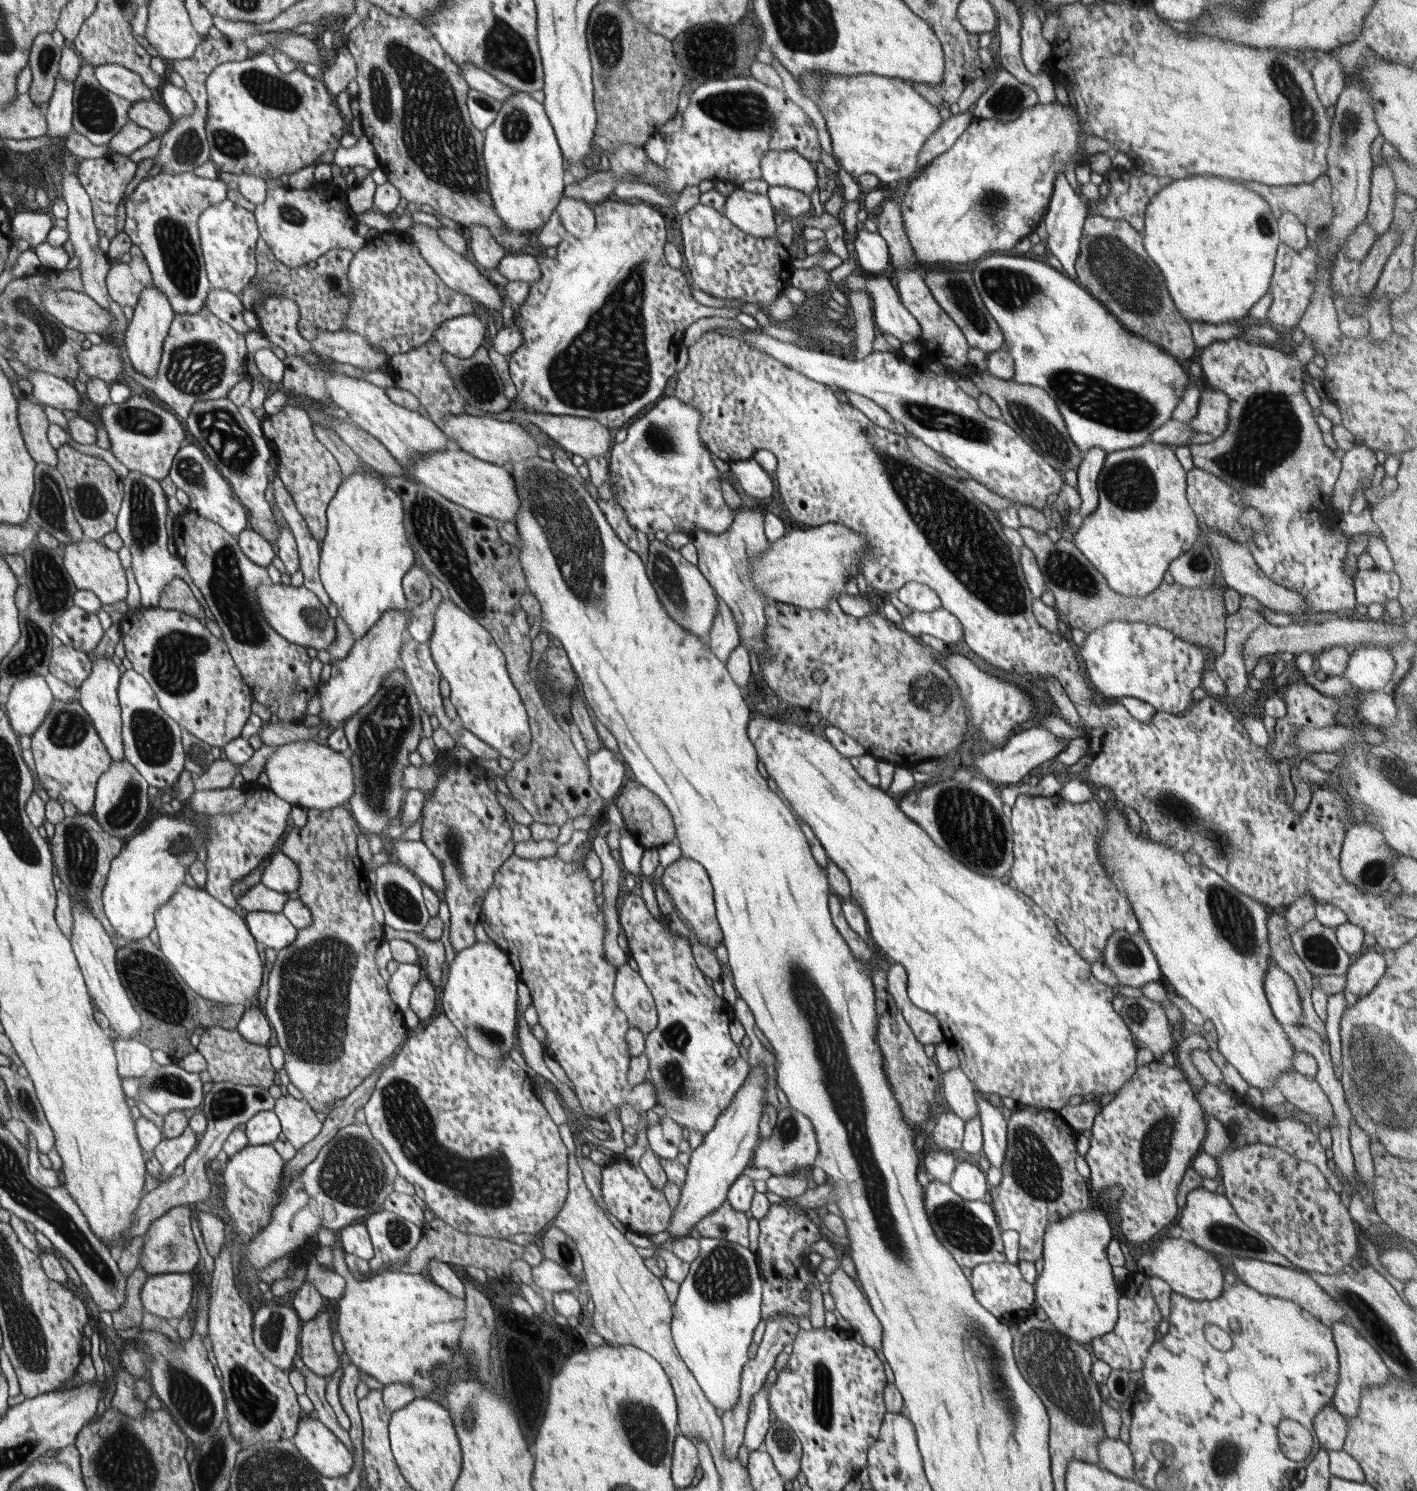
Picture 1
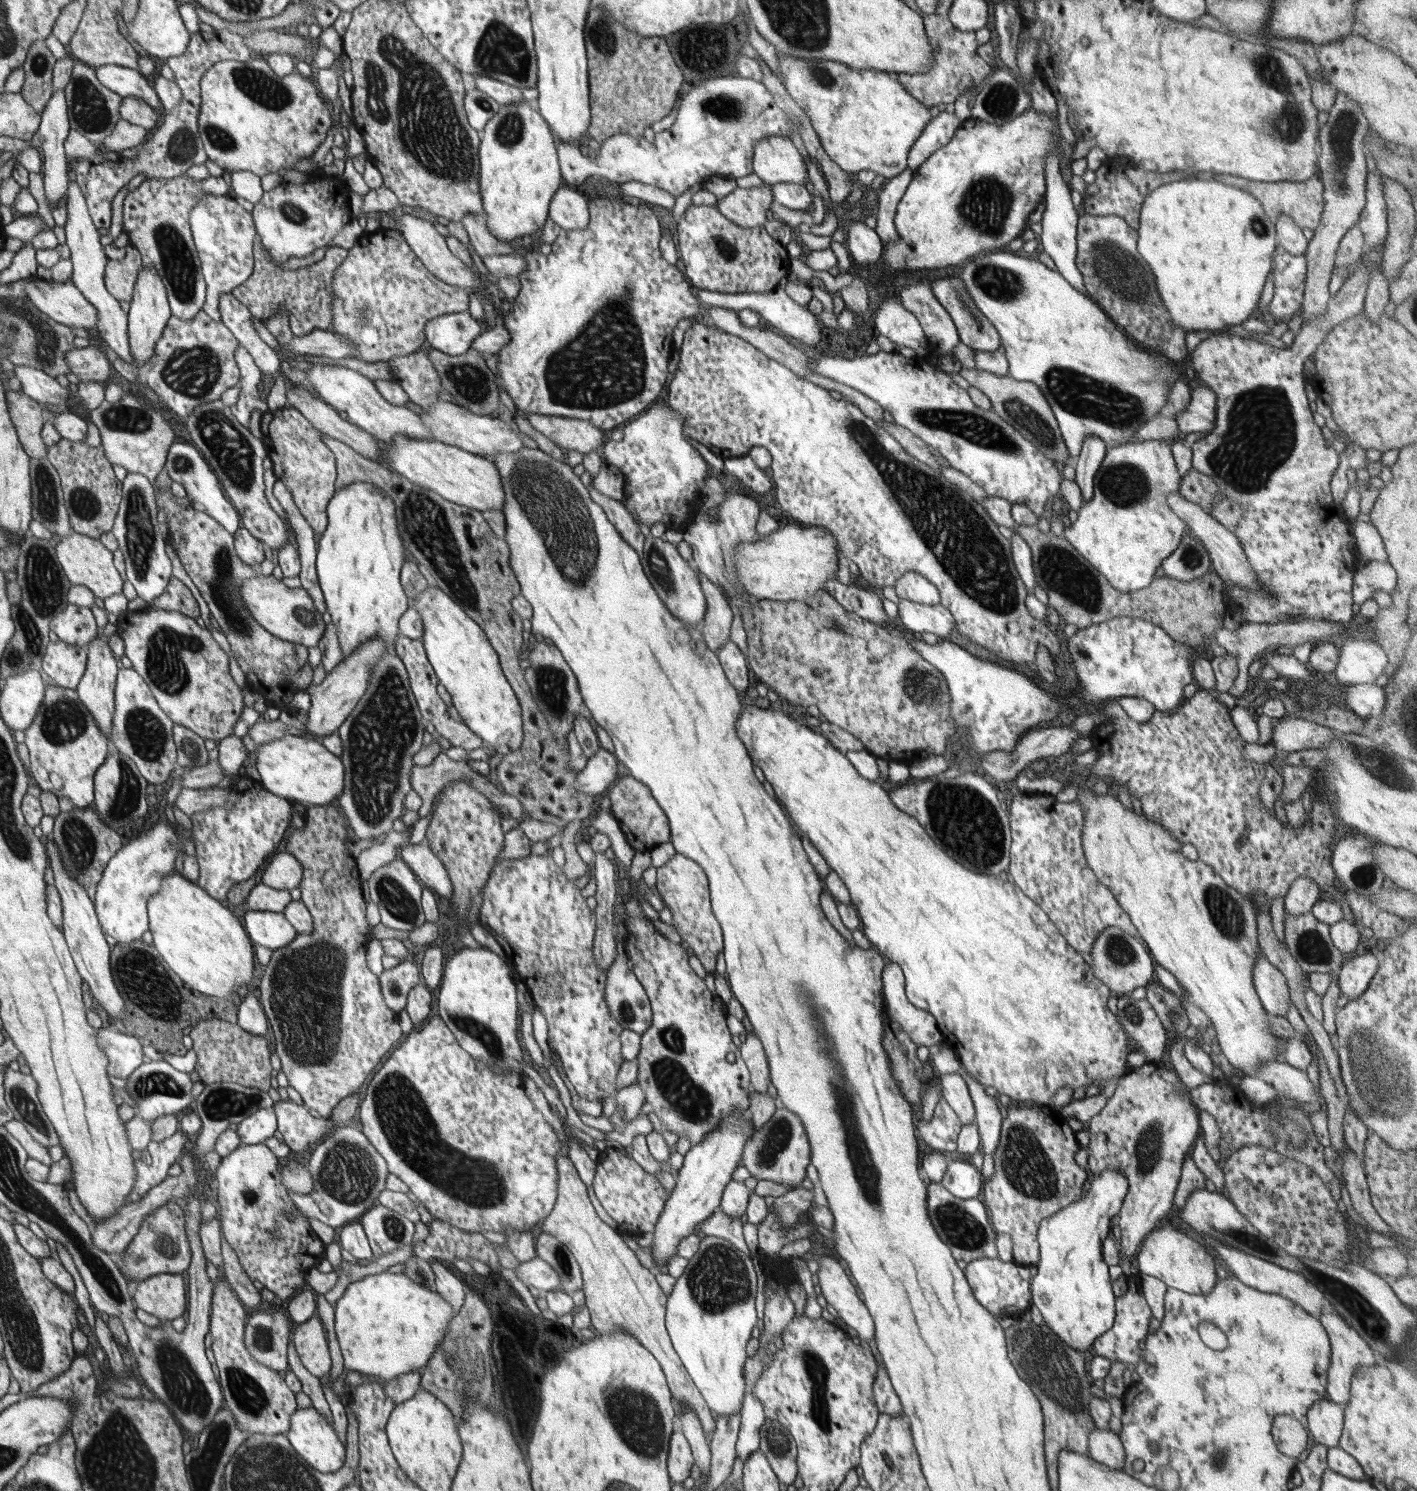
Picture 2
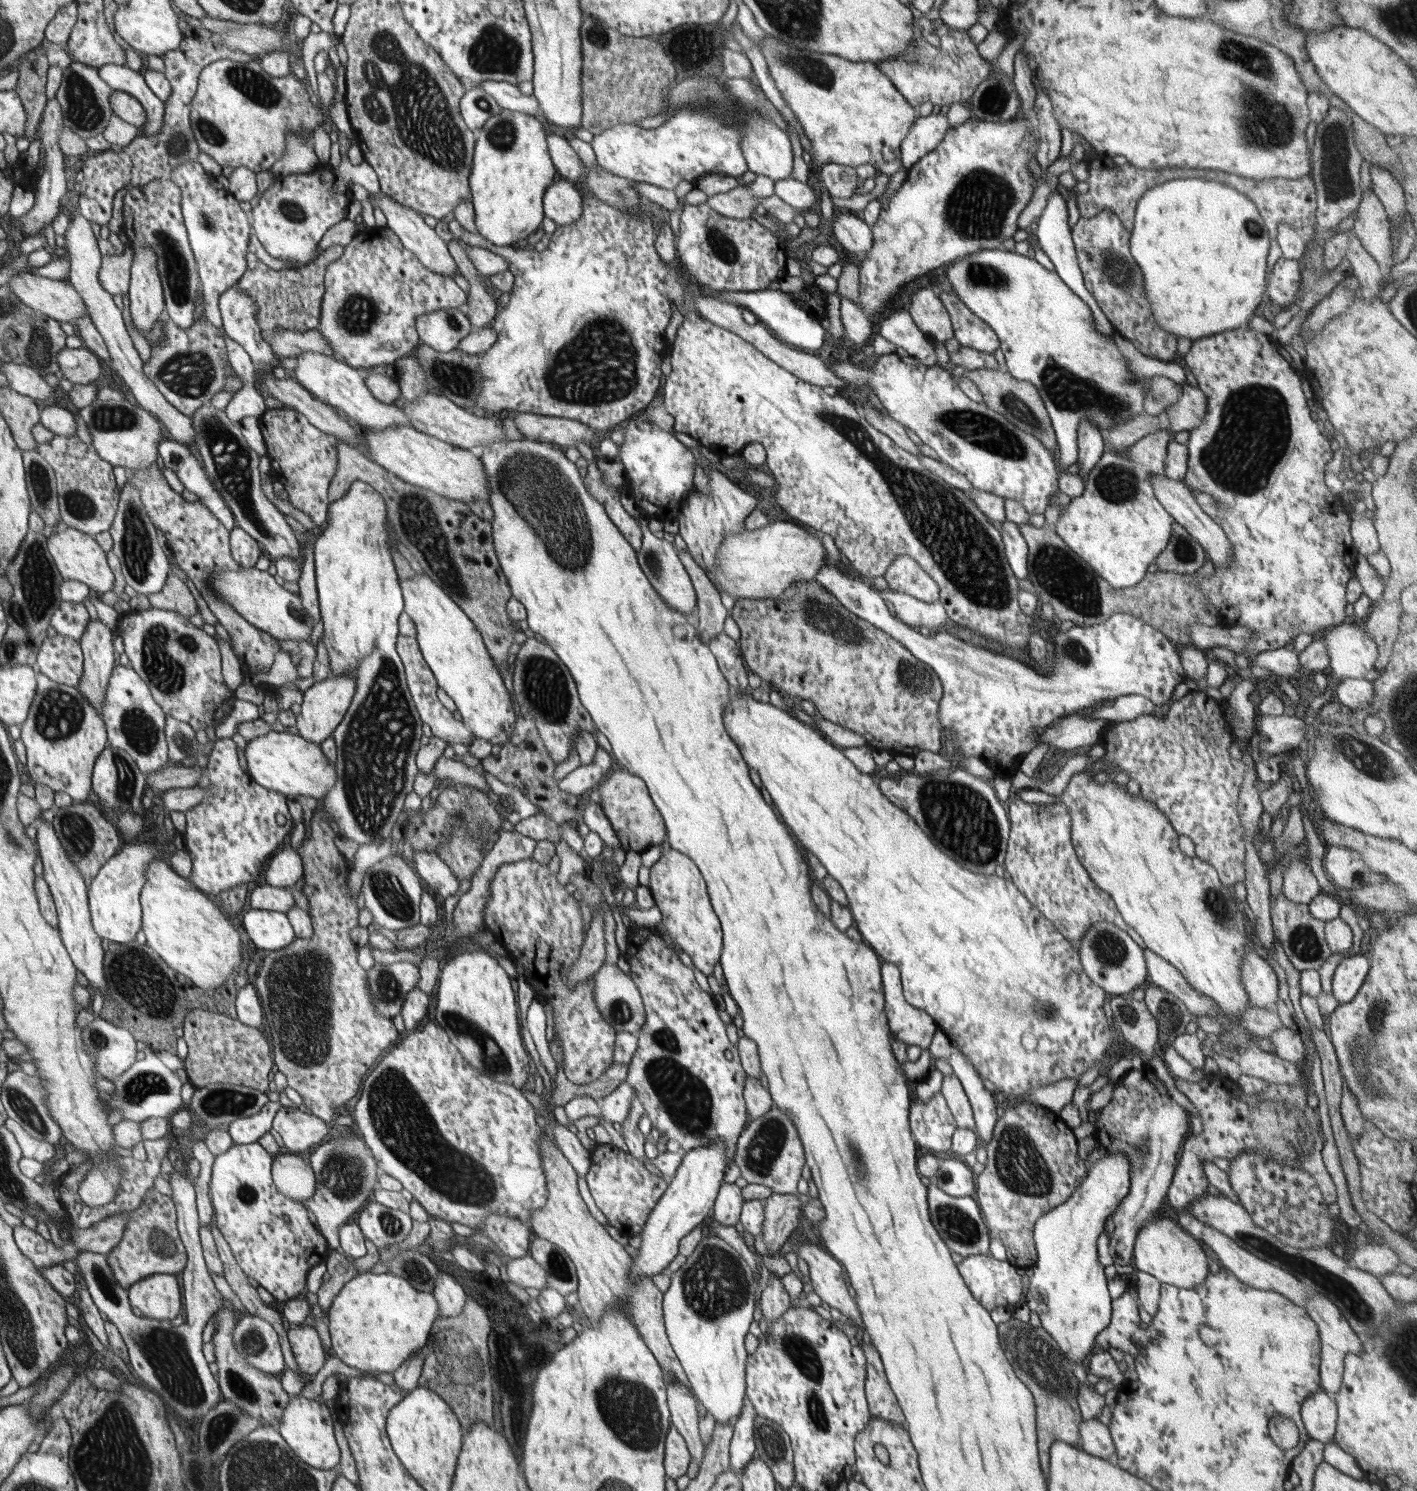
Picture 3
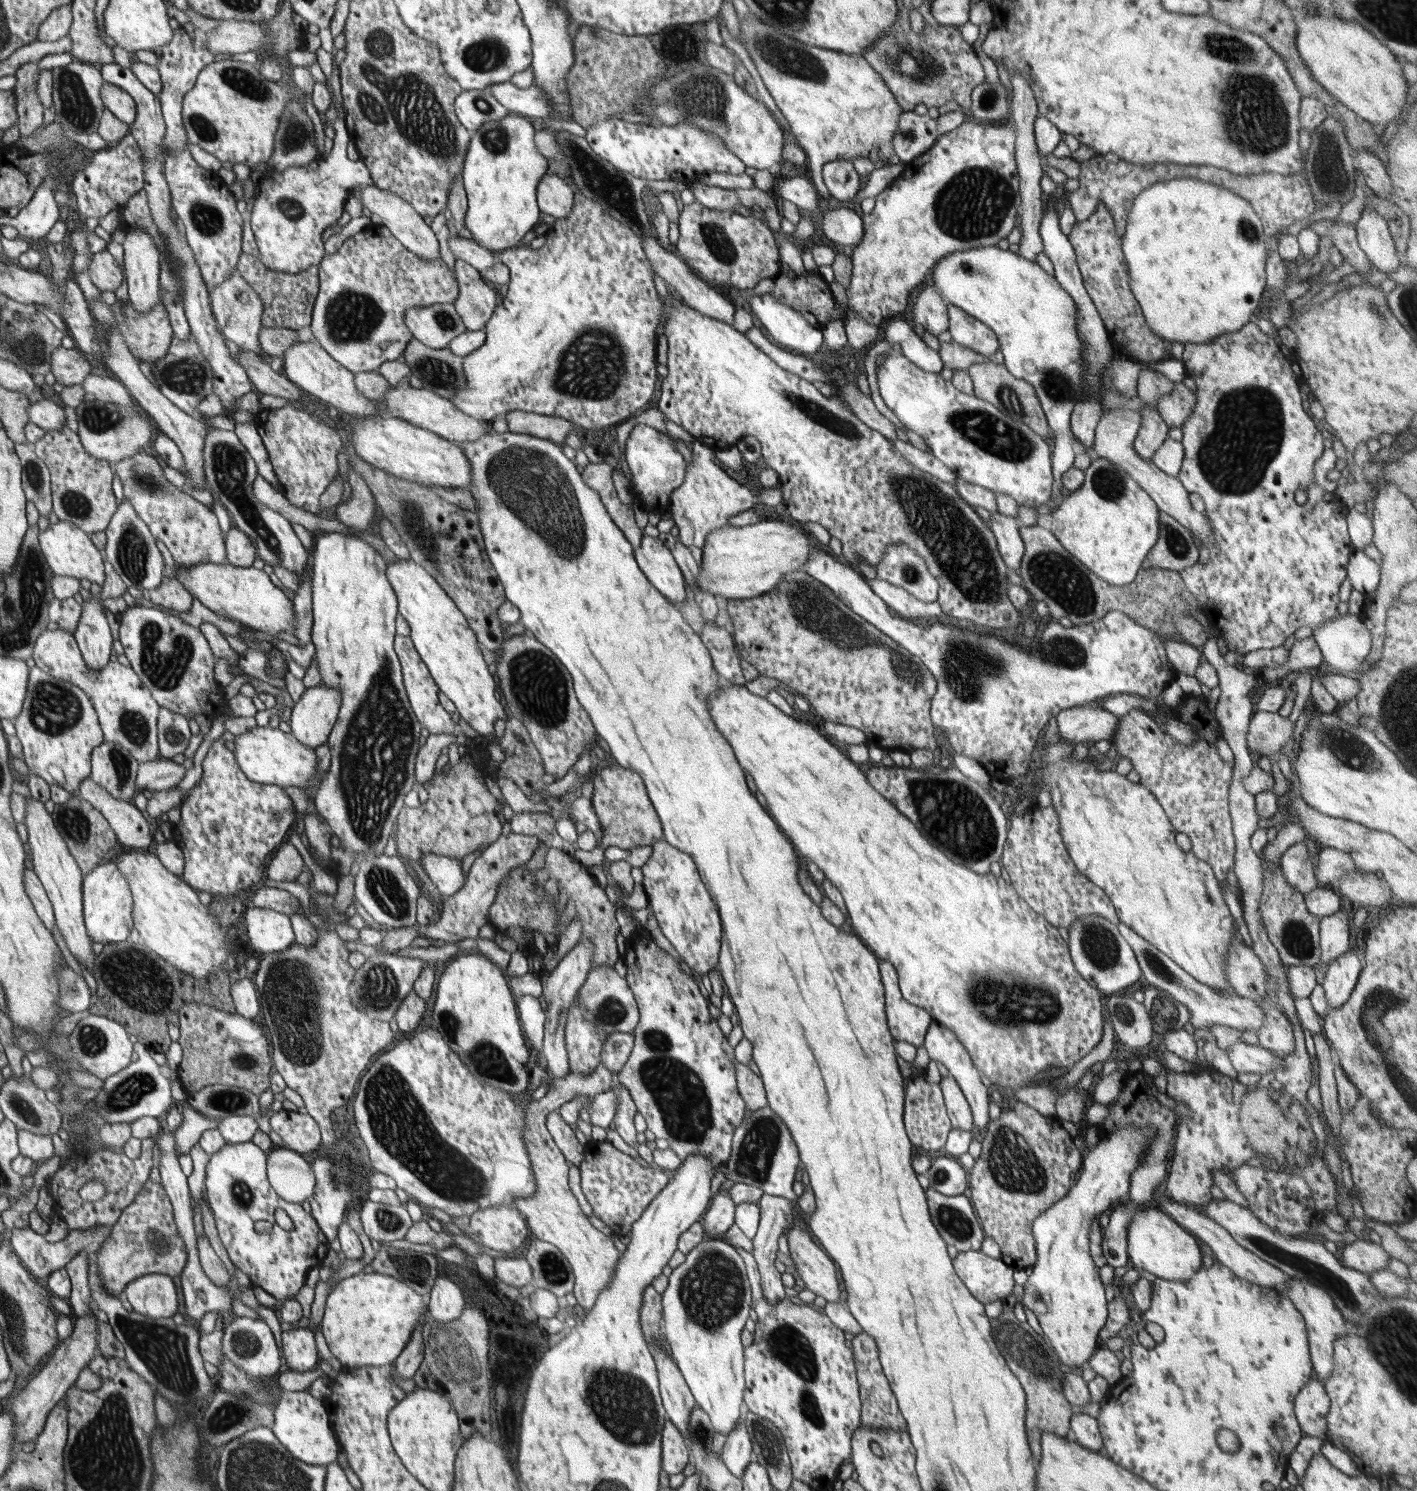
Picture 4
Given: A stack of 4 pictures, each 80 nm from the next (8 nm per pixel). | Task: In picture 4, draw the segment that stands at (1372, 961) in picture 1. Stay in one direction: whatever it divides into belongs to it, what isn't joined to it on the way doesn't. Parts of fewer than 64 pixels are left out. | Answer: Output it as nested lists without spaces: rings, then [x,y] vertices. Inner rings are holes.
[[[1355,950],[1345,952],[1328,963],[1323,989],[1330,1008],[1342,1006],[1354,990],[1363,969],[1361,954]]]

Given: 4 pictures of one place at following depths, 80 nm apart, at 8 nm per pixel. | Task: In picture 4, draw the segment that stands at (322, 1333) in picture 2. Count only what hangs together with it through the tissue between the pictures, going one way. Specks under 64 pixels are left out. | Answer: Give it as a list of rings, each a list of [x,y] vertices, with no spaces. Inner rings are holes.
[[[306,1328],[284,1331],[282,1349],[286,1369],[298,1372],[310,1371],[318,1366],[317,1335]]]

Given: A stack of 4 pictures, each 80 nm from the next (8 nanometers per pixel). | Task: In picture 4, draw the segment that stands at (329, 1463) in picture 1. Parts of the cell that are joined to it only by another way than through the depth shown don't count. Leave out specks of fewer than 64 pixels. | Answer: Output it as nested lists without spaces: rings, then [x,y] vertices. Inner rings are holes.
[[[286,1390],[281,1393],[281,1399],[276,1403],[273,1413],[274,1424],[270,1428],[296,1458],[323,1468],[337,1460],[340,1446],[329,1418],[329,1411],[322,1401],[312,1397],[306,1390]]]

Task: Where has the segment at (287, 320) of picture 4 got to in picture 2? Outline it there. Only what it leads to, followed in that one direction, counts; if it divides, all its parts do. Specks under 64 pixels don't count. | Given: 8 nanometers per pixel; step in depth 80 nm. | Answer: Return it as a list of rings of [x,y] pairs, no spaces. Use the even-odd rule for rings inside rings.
[[[260,238],[254,244],[254,269],[249,281],[238,287],[233,296],[248,307],[252,317],[260,320],[264,325],[270,317],[277,317],[282,309],[288,312],[290,327],[295,336],[304,336],[315,329],[327,331],[333,322],[333,279],[338,267],[349,256],[349,250],[334,245],[325,250],[320,262],[298,268],[298,270],[282,270],[268,260],[268,252]]]

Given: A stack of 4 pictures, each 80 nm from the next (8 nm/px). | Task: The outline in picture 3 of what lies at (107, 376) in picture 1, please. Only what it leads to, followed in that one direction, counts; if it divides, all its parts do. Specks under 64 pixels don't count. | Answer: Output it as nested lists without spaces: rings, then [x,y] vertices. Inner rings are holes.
[[[84,346],[76,349],[64,347],[57,354],[57,362],[64,378],[74,385],[94,383],[102,374],[99,356]]]

